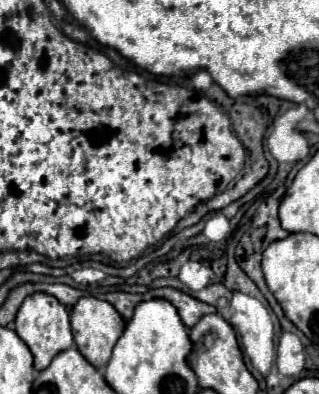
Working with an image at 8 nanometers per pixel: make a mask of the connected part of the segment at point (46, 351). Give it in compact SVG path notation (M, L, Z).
M34 293L32 297L24 299L24 305L18 309L16 315L16 333L18 337L30 347L32 355L34 355L34 367L38 371L46 369L50 365L50 361L60 353L66 351L74 345L72 339L72 331L70 331L70 317L66 307L62 307L62 303L46 293Z

